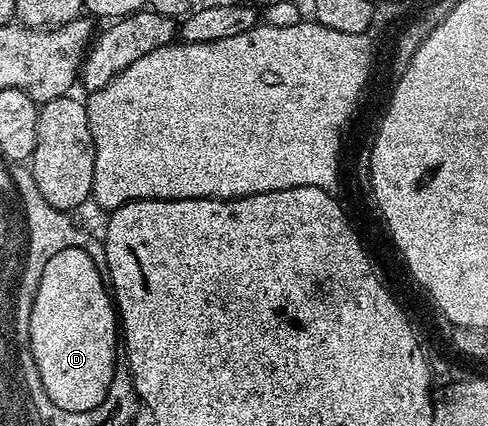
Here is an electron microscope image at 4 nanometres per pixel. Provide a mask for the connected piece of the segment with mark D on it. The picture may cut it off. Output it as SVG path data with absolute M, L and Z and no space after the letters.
M66 254L61 258L57 257L53 264L48 264L48 273L46 278L40 283L40 296L36 296L36 312L32 312L32 333L28 336L32 340L29 348L36 348L36 360L40 360L40 377L42 386L49 395L50 401L55 406L60 406L62 410L71 410L71 408L89 408L100 403L100 396L104 396L104 388L108 388L108 372L112 372L112 335L118 331L118 313L115 307L110 306L110 296L107 291L100 292L100 282L102 276L98 270L90 270L88 256L82 254Z

